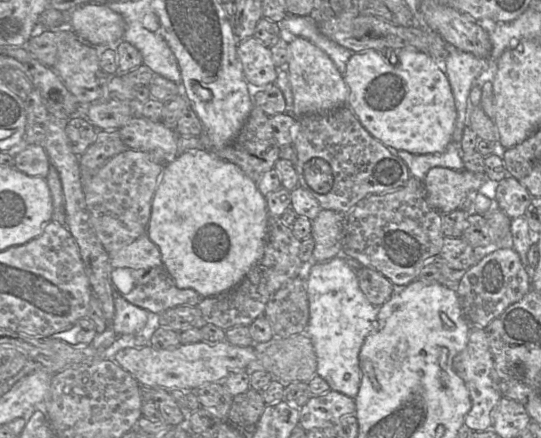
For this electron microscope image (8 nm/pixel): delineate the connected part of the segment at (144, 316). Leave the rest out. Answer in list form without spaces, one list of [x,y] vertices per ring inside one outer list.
[[[114,284],[114,317],[112,327],[116,335],[135,334],[151,322],[151,313],[128,302]]]

